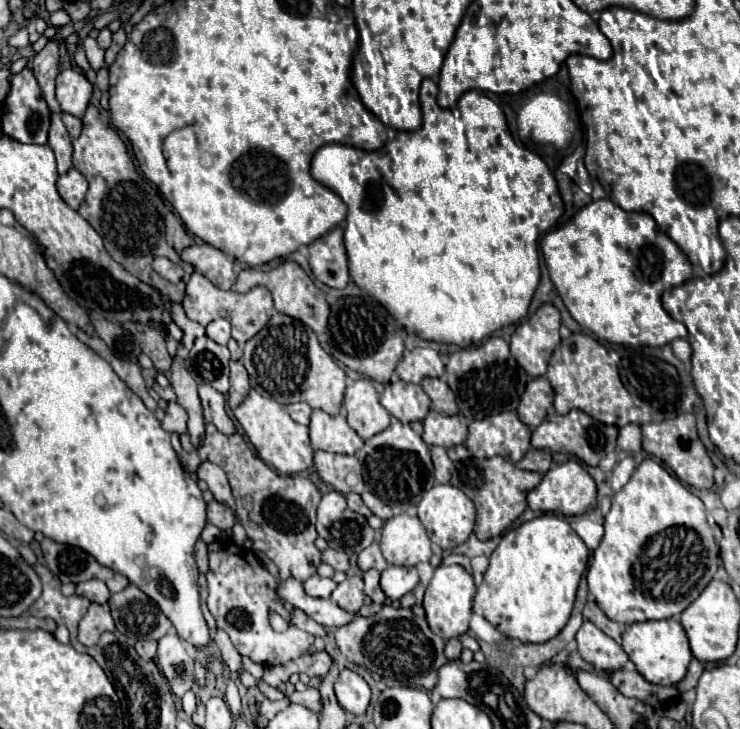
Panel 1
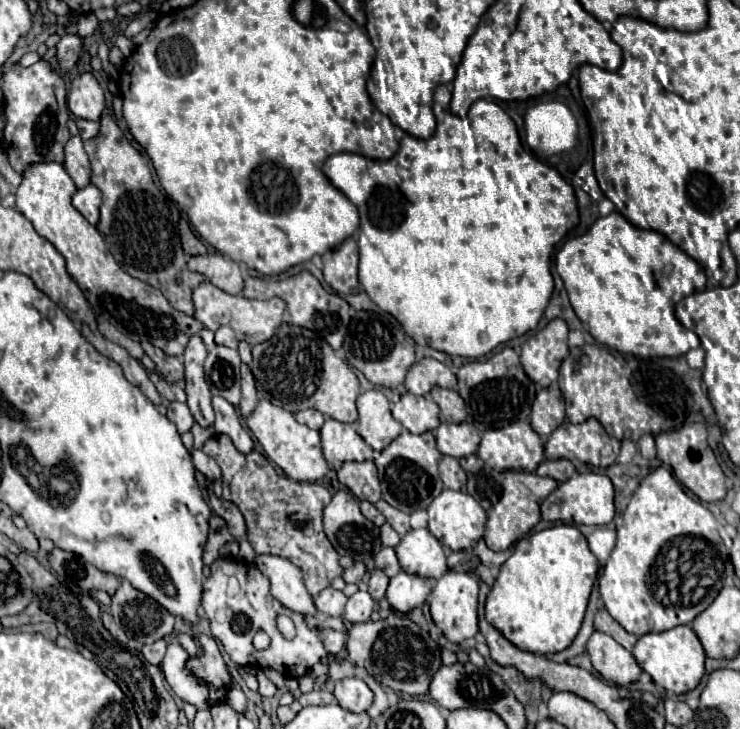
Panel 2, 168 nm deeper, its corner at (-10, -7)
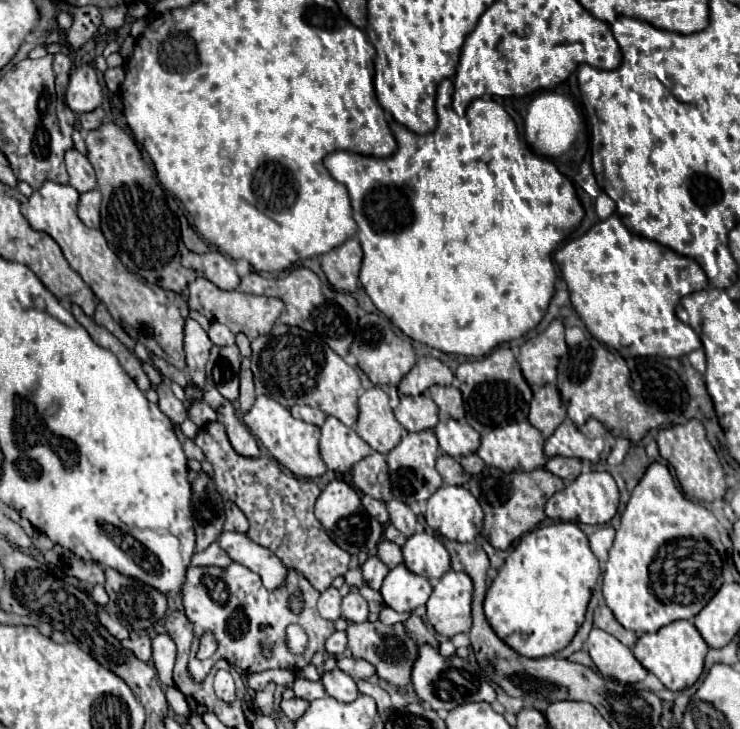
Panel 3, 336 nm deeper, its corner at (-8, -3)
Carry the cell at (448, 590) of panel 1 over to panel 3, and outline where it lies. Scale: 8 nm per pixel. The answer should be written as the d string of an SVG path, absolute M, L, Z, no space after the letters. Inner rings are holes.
M449 570L437 580L433 594L427 600L427 620L437 634L453 638L455 634L469 632L471 596L473 582L465 572Z

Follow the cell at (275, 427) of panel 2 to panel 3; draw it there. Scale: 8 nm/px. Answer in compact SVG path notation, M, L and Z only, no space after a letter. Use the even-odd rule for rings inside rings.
M259 396L253 404L253 408L245 414L243 422L247 428L261 440L261 444L271 452L271 456L283 464L287 470L291 470L299 478L319 478L327 472L325 462L319 454L319 428L313 424L307 424L303 420L297 420L291 416L287 408L283 408L279 402L275 402L269 396Z

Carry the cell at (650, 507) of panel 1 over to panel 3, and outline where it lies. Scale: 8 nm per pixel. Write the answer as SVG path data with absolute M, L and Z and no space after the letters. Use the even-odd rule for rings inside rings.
M653 462L631 492L605 566L601 590L617 622L633 632L657 632L675 620L691 620L699 614L723 584L721 558L713 540L719 540L717 518L699 502L685 498L665 464Z

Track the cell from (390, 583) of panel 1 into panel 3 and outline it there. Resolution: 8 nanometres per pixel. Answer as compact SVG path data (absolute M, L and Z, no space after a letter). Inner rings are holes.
M403 564L395 566L383 580L381 596L387 606L397 612L413 612L417 606L425 604L431 596L431 582L425 576L409 572Z

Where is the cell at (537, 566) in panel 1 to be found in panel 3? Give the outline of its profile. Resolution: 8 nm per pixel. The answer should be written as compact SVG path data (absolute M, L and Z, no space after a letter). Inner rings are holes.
M557 522L539 526L521 536L489 586L485 616L495 634L521 656L551 656L563 650L583 624L599 574L599 560L577 524Z

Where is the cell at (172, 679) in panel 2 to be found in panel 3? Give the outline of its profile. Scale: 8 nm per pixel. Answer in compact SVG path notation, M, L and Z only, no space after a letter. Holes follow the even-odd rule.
M159 634L153 638L153 662L159 674L159 680L165 686L173 686L173 664L175 664L177 646L173 646L173 640L165 634Z

